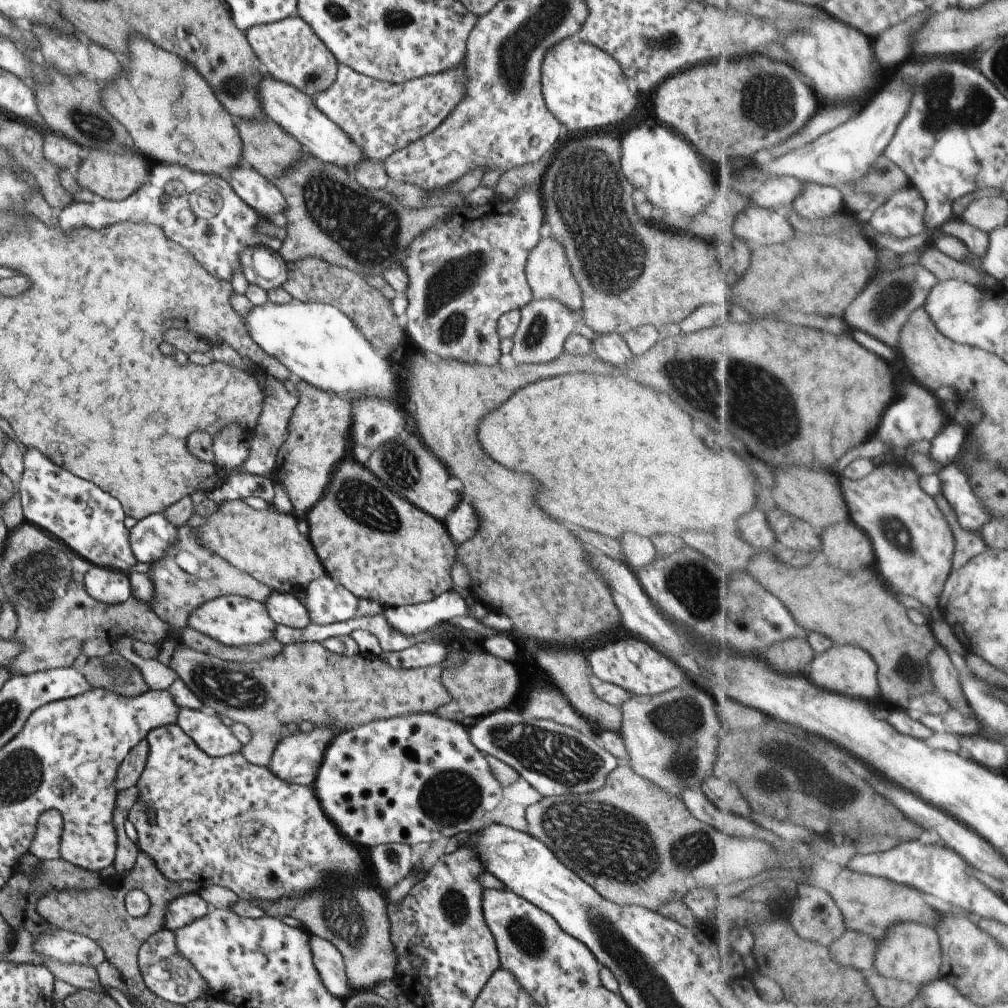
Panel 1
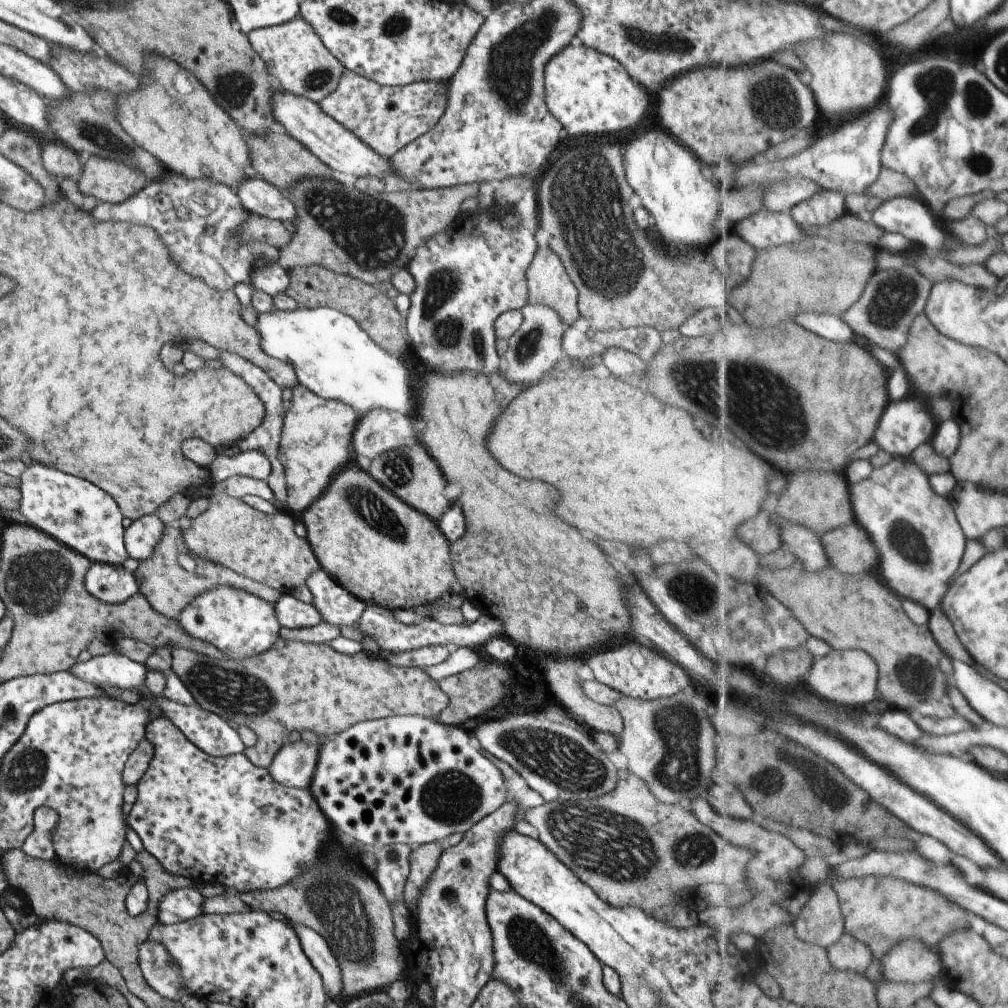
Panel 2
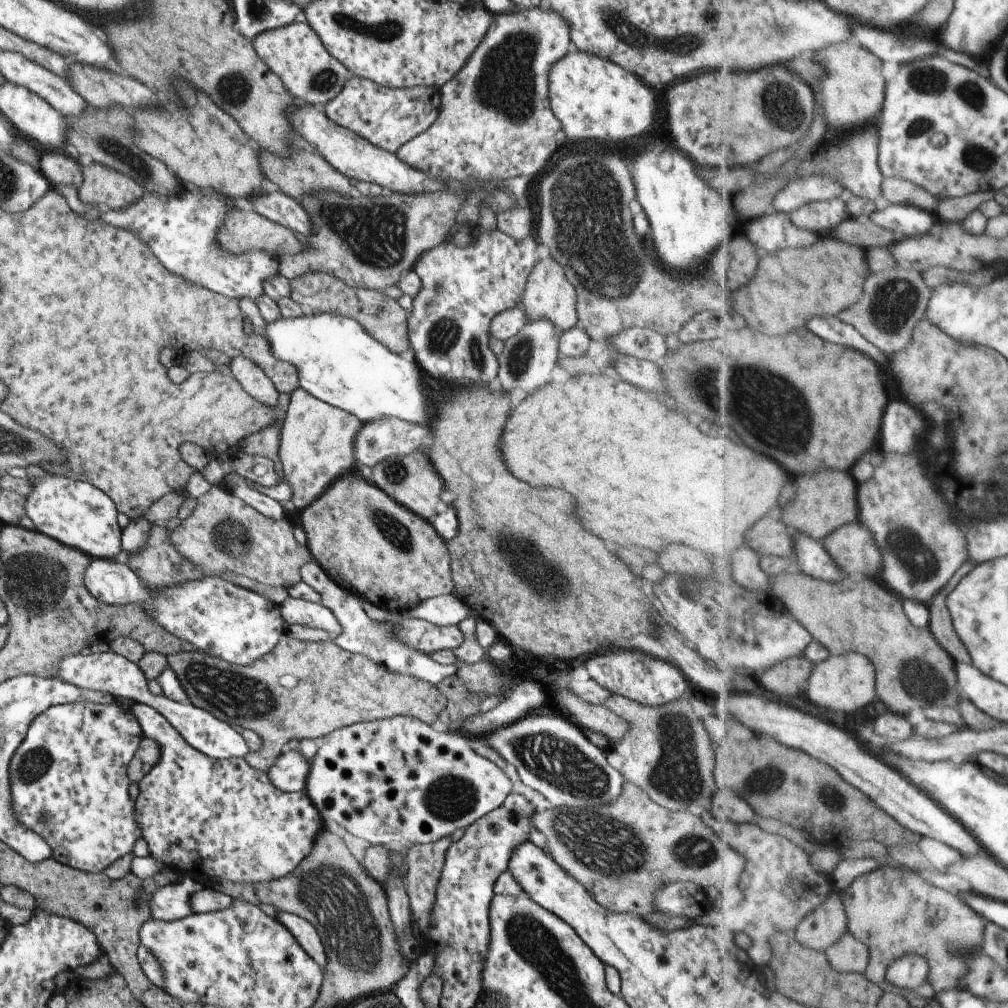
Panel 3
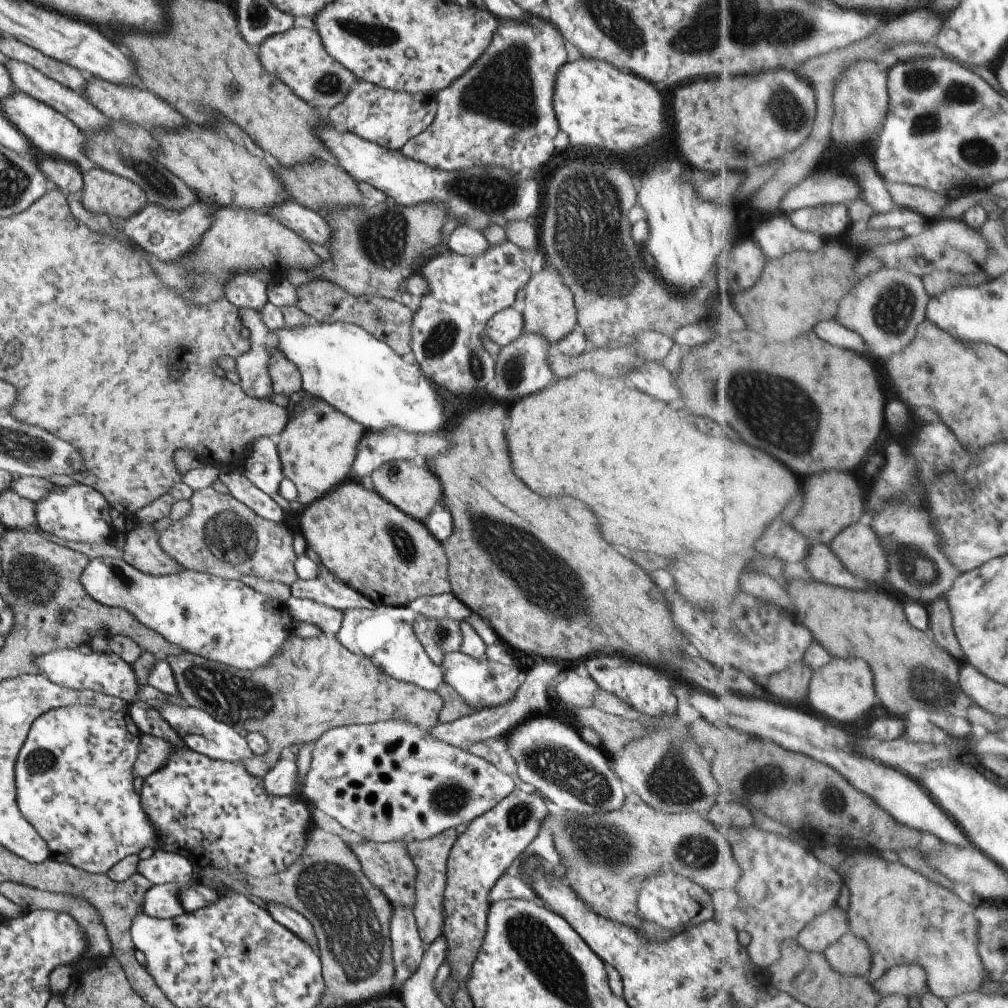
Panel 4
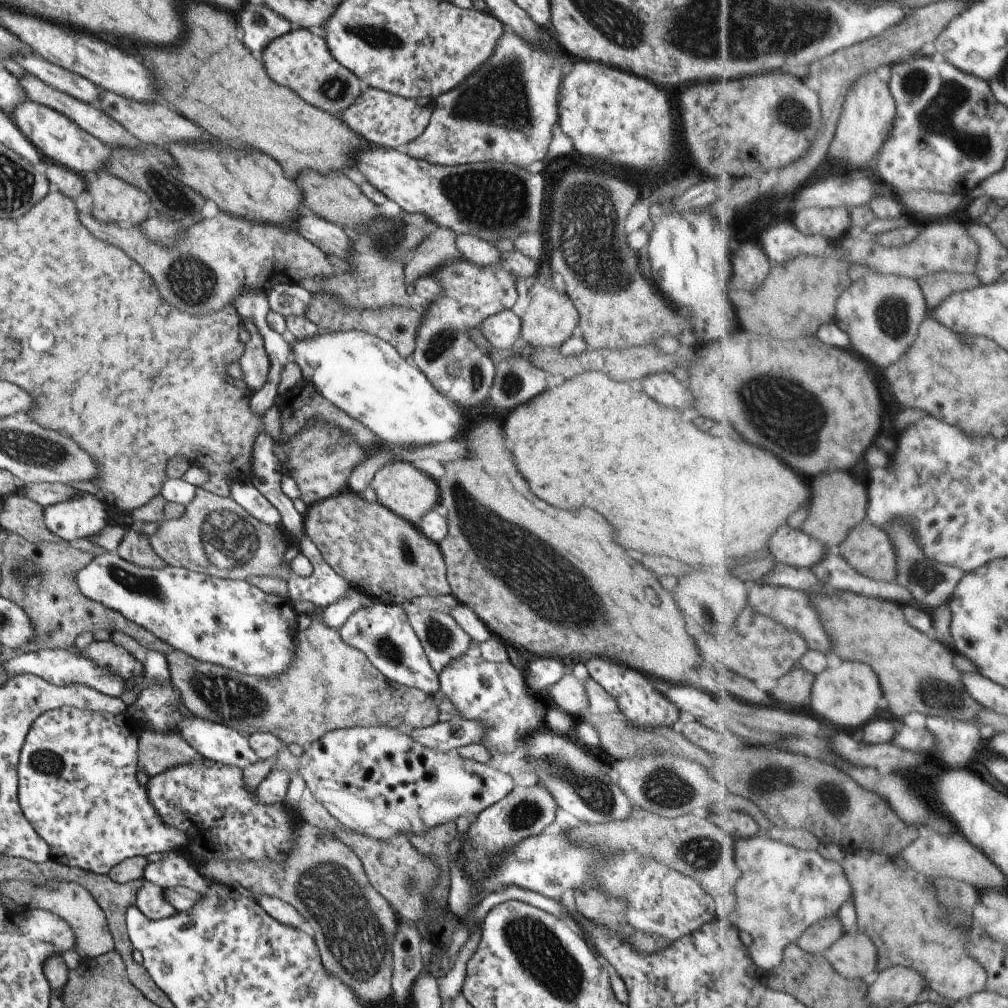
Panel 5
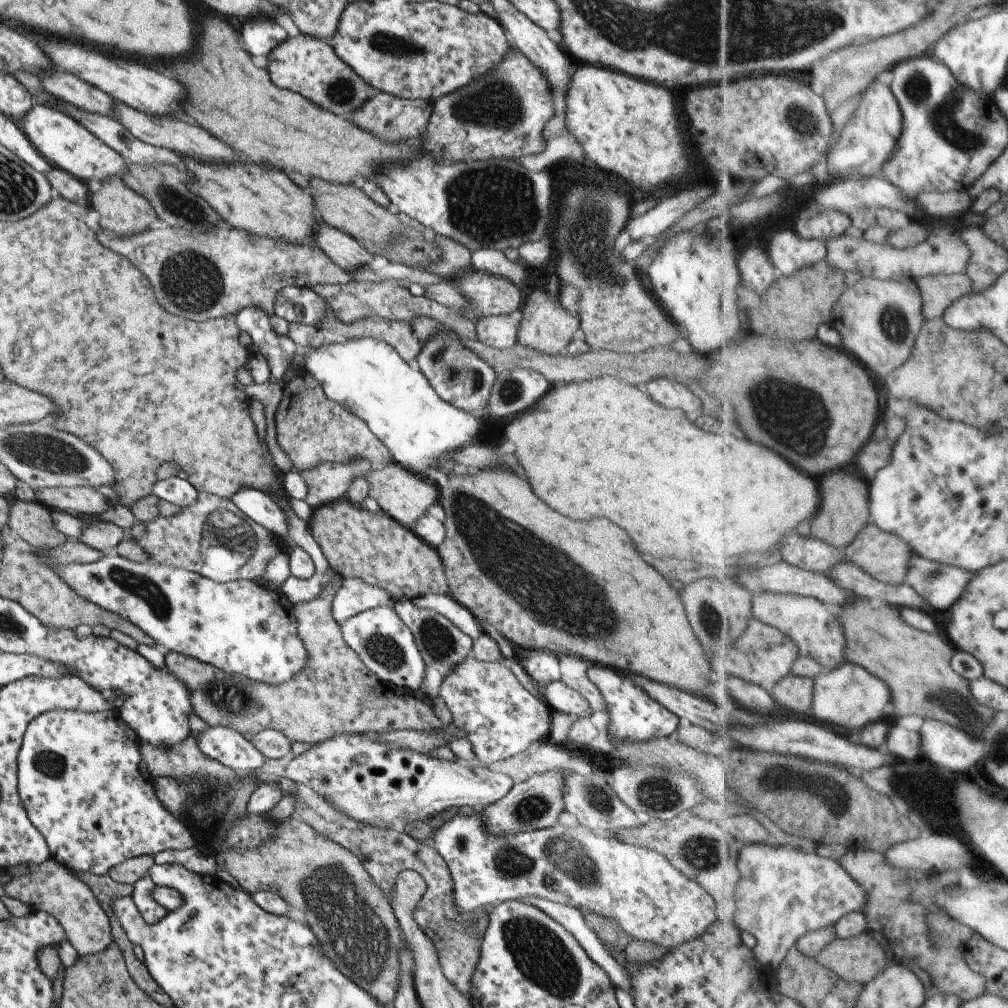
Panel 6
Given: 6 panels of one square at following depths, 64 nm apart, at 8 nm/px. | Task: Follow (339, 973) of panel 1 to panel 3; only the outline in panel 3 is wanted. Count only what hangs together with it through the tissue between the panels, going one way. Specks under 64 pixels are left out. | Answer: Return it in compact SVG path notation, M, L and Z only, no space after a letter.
M277 911L275 918L291 932L305 954L310 956L313 962L323 970L325 968L325 950L323 950L323 944L321 944L317 931L311 924L293 914L287 914L287 912Z

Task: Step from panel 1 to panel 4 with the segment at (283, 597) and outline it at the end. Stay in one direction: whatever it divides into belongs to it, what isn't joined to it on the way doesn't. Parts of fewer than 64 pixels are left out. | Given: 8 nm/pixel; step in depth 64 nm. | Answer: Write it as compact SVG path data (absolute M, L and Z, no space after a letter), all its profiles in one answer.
M294 596L287 598L284 603L292 622L305 622L325 636L336 636L341 624L341 609Z

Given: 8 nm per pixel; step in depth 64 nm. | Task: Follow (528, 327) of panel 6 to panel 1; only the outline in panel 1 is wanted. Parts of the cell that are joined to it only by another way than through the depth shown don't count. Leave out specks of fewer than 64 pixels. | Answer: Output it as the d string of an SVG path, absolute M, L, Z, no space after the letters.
M551 235L539 239L537 244L533 246L533 250L527 256L524 271L532 298L535 298L535 300L537 298L553 298L553 300L561 302L565 308L569 308L571 312L580 310L581 290L579 284L575 282L575 278L571 274L571 266L567 262L563 246Z

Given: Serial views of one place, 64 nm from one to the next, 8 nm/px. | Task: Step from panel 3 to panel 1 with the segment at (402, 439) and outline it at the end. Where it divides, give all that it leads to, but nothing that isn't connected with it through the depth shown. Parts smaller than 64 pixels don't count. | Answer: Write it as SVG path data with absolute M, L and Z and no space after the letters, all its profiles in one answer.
M357 398L351 400L350 432L354 444L365 446L373 451L379 444L389 442L397 436L397 430L413 429L411 420L403 417L393 402L385 402L379 398Z

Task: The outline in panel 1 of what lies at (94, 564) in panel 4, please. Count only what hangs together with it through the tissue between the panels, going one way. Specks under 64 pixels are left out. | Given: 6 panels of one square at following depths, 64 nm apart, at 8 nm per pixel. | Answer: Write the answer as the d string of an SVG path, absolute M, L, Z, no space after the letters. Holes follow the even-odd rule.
M91 565L84 574L83 588L89 598L101 604L123 604L131 597L128 574L107 567ZM237 595L218 596L199 604L189 616L187 627L197 630L223 646L243 646L243 644L261 644L272 638L273 630L277 627L269 618L267 609L256 600Z

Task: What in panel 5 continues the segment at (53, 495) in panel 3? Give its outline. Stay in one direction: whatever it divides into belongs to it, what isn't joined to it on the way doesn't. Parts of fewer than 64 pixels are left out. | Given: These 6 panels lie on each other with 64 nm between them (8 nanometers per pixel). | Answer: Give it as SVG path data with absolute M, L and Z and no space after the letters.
M79 492L73 500L49 504L43 510L43 524L51 534L66 541L86 539L110 522L106 505L99 495Z

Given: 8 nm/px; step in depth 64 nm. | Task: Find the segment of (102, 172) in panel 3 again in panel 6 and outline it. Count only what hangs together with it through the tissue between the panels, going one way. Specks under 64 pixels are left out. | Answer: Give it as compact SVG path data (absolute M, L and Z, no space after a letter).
M107 176L99 184L99 190L89 192L87 203L97 212L97 216L99 216L98 225L102 230L110 233L111 236L121 238L121 236L133 236L133 234L143 232L143 230L154 225L157 216L149 202L143 196L139 196L137 192L125 186L120 177Z

